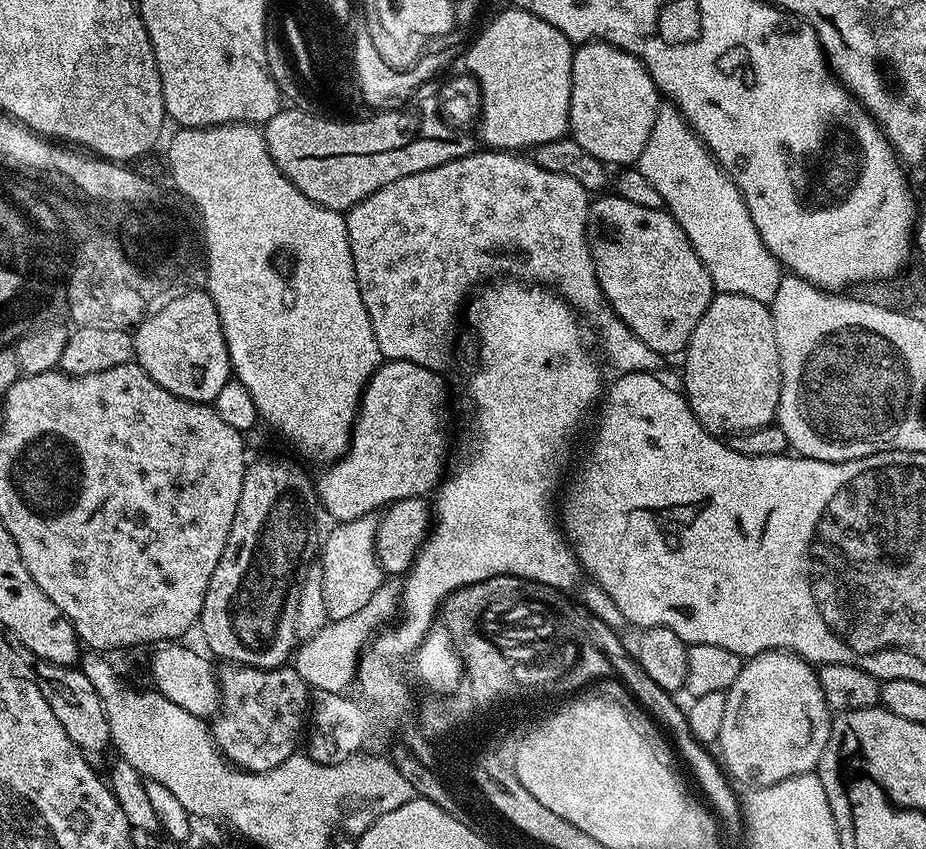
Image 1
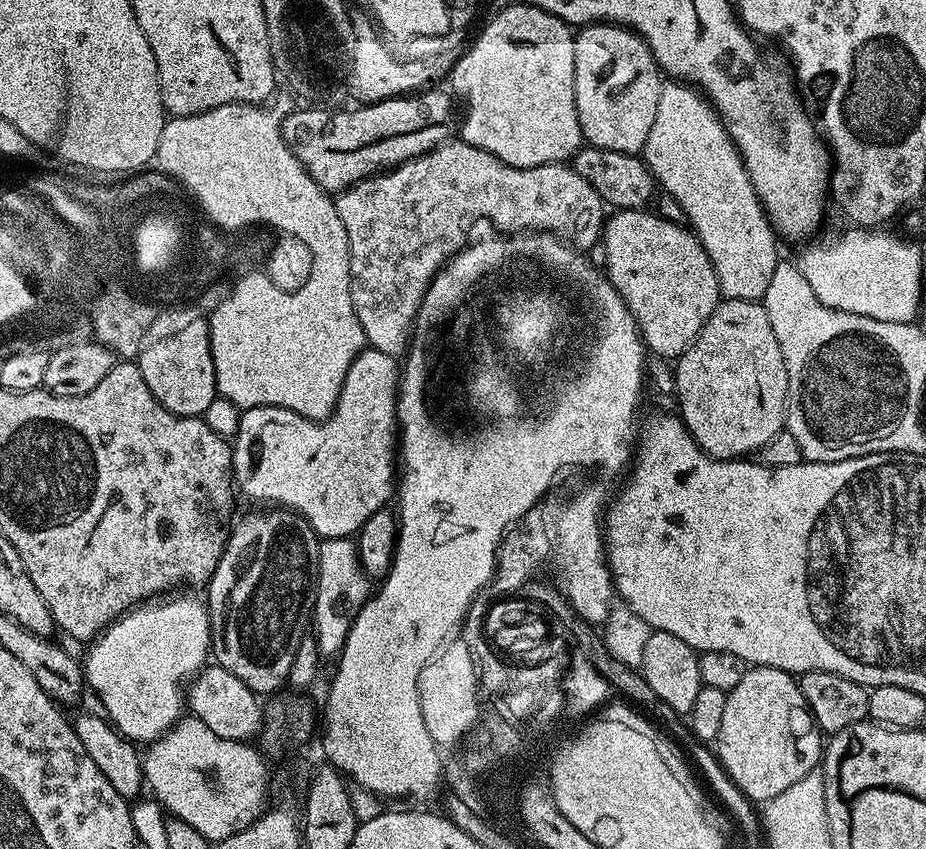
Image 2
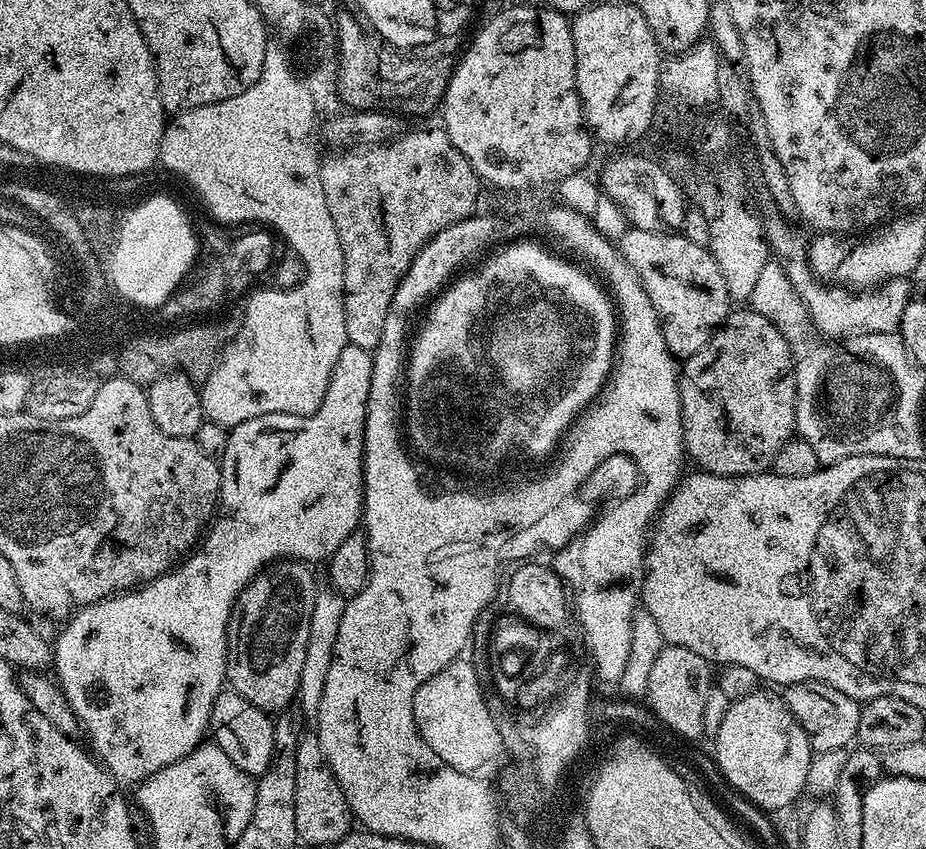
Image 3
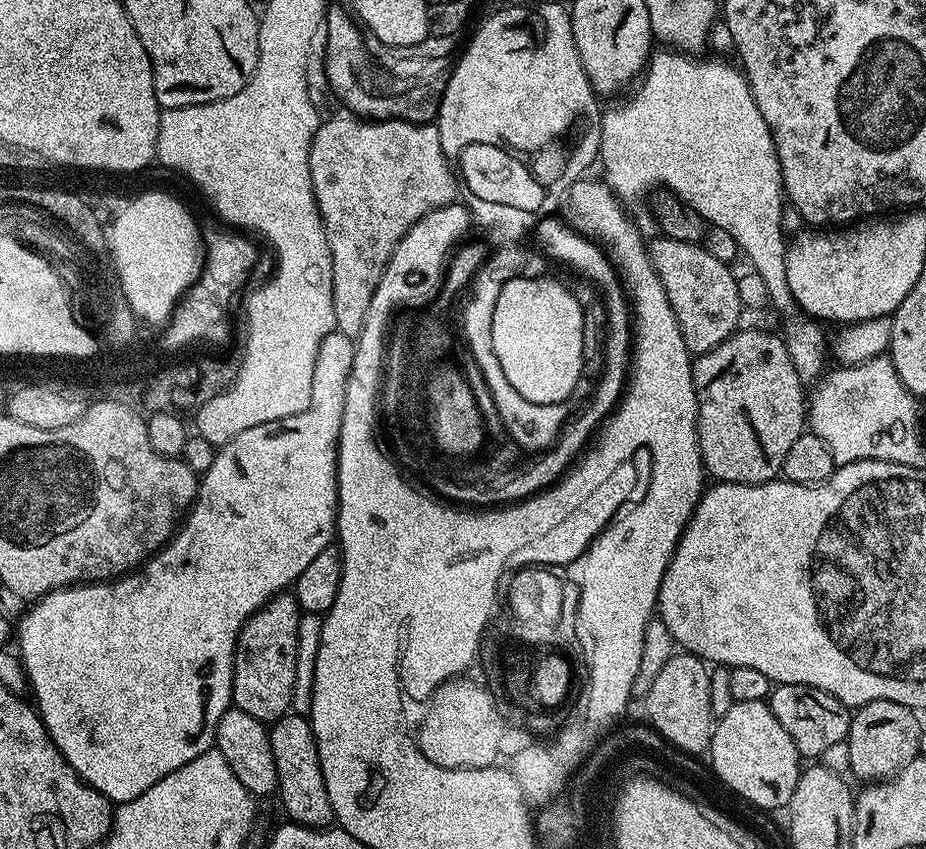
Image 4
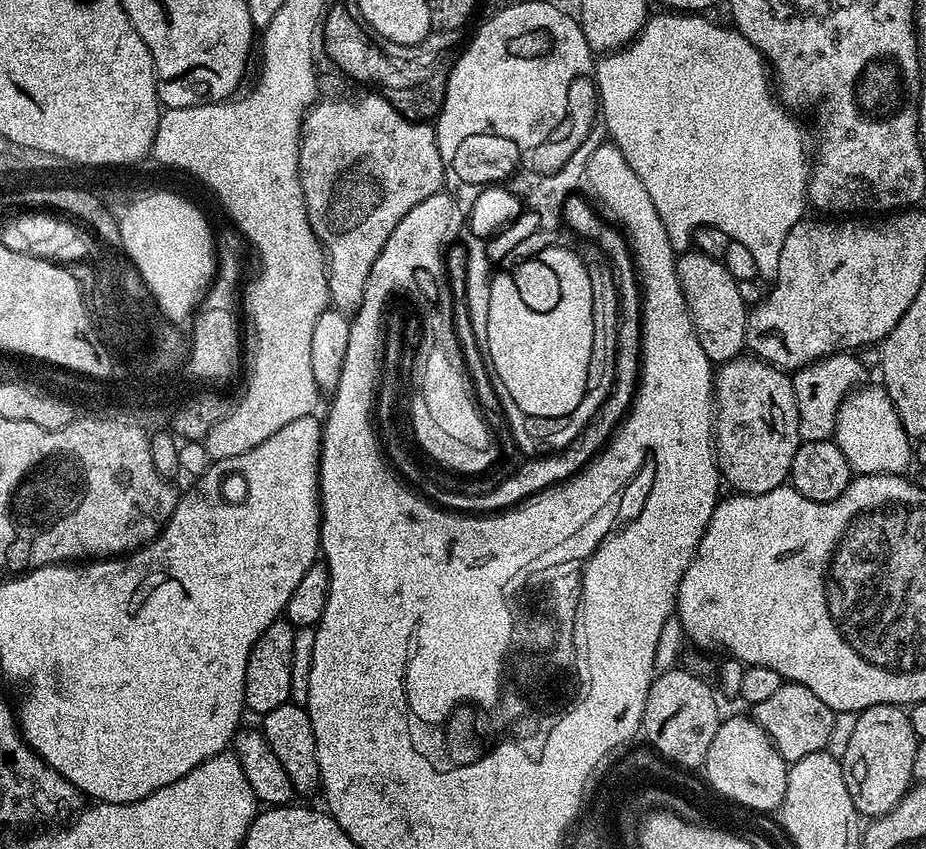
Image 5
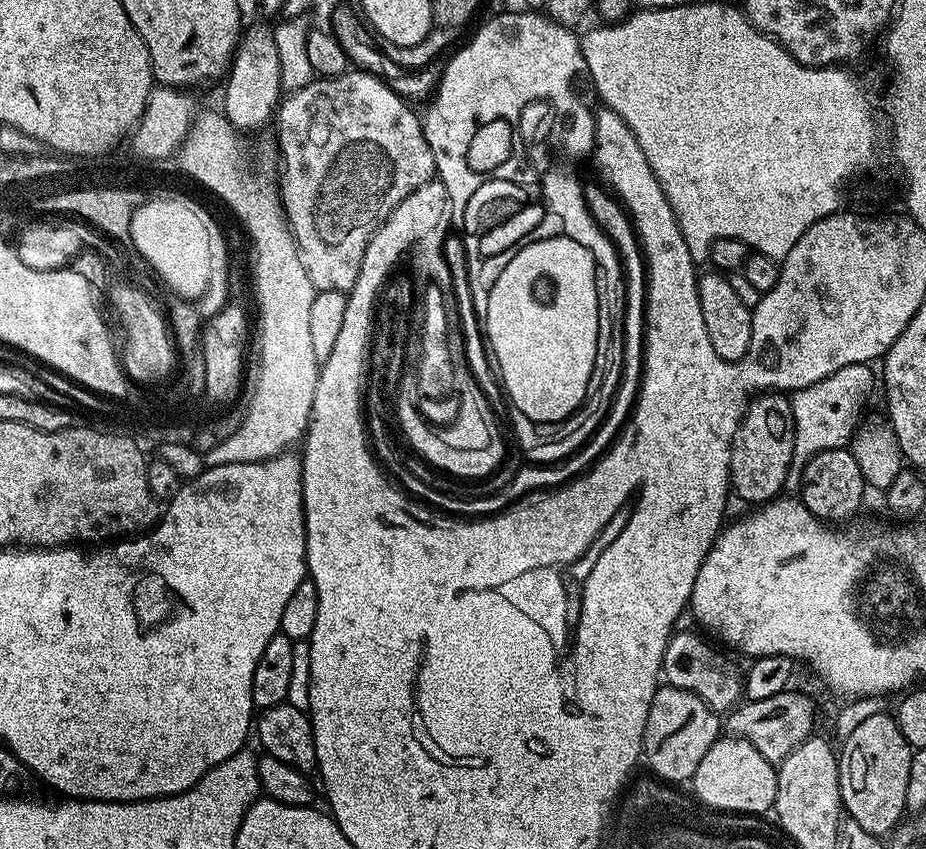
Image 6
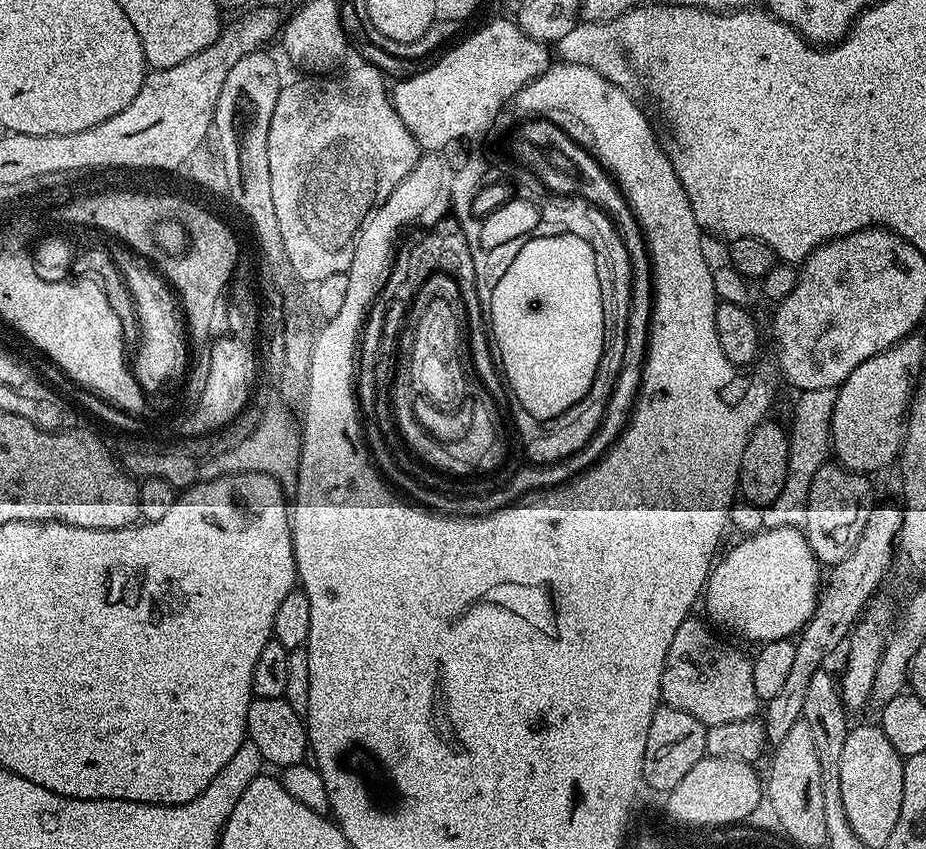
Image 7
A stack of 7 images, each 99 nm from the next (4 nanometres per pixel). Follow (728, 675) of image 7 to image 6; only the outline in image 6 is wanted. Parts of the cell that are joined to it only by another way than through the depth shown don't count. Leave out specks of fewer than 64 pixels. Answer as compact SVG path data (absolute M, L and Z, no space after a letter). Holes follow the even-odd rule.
M696 630L673 631L664 651L662 676L671 687L685 688L698 694L698 698L702 698L702 702L709 704L717 714L724 714L741 703L742 673L735 659L731 660L730 657L723 656L719 652L721 649L715 643L707 644L703 638L705 639Z

